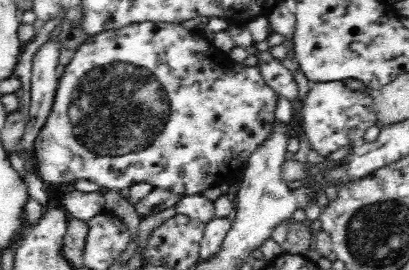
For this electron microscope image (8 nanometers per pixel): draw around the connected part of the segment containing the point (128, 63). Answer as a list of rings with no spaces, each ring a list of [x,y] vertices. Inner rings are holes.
[[[147,21],[146,23],[135,23],[123,28],[106,30],[90,35],[87,42],[79,47],[70,63],[64,68],[51,112],[45,126],[39,132],[39,136],[34,140],[34,170],[48,187],[66,188],[74,180],[85,179],[95,182],[103,188],[116,191],[130,188],[134,184],[147,183],[183,196],[201,195],[201,192],[210,186],[213,188],[213,186],[220,184],[232,184],[241,175],[251,153],[259,148],[259,145],[263,144],[263,140],[267,140],[268,134],[272,132],[278,98],[278,94],[266,83],[257,65],[253,67],[241,66],[241,63],[217,48],[207,37],[186,29],[182,24]]]

